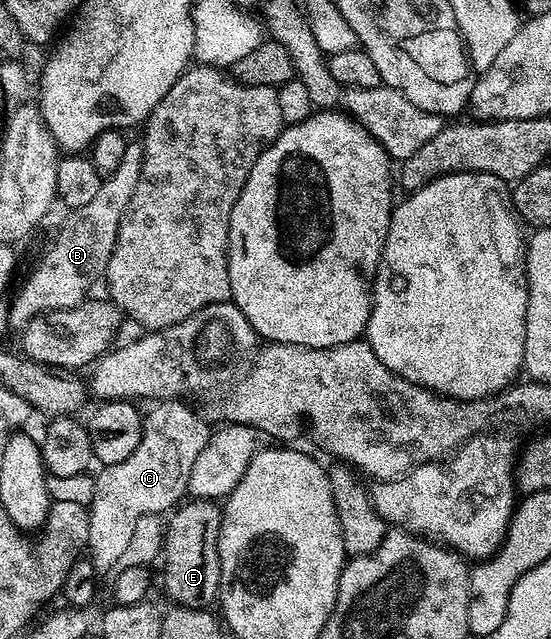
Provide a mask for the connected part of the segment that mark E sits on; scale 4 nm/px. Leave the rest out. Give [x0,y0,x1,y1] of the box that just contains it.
[164,498,222,609]

